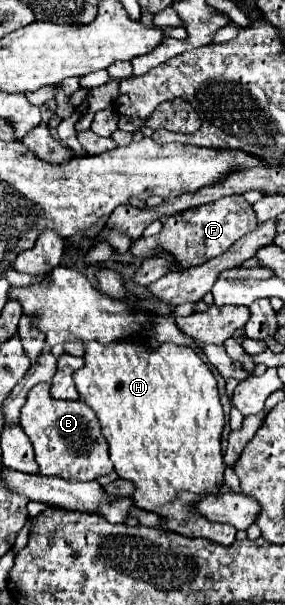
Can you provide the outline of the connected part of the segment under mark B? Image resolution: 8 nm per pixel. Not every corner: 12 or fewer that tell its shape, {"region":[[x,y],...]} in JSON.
{"region":[[28,392],[20,426],[40,474],[88,482],[114,470],[96,414]]}

